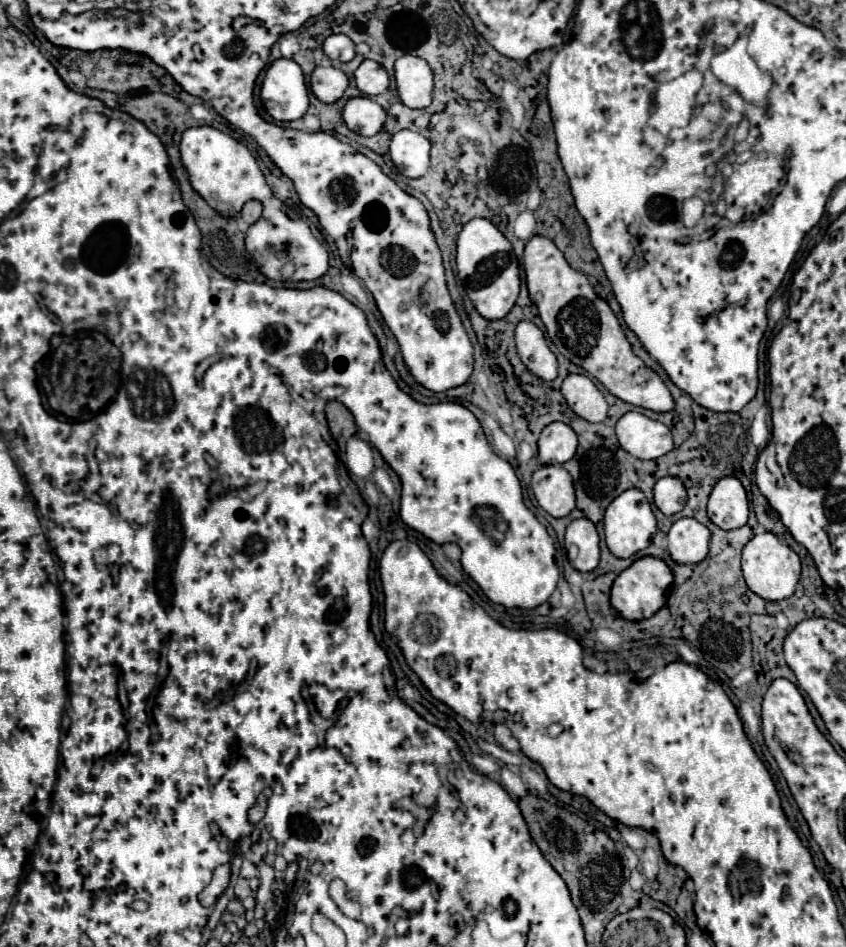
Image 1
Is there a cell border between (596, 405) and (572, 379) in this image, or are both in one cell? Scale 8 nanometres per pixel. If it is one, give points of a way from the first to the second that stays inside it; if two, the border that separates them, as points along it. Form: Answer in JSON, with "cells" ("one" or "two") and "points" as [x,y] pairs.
{"cells":"one","points":[[581,394]]}

